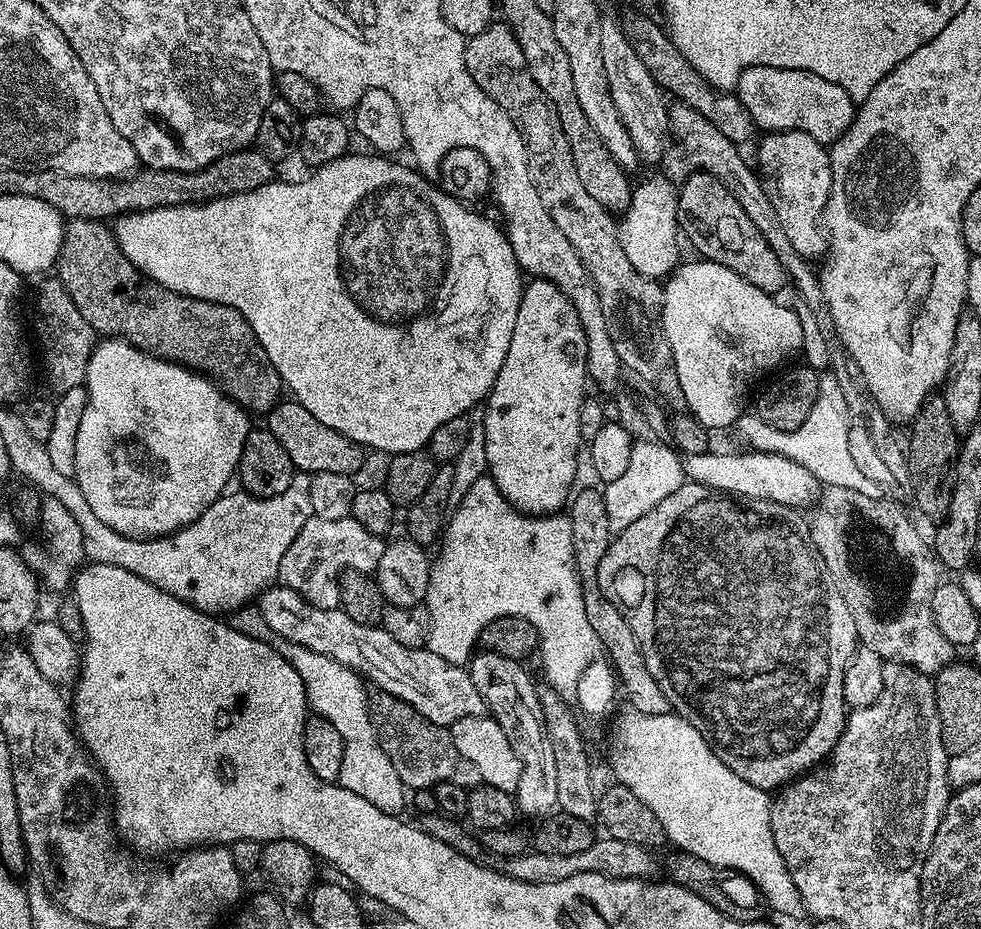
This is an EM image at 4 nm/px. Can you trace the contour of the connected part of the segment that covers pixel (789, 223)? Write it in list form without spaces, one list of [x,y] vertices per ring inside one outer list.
[[[798,130],[768,132],[756,152],[755,167],[760,184],[764,187],[774,214],[778,214],[778,226],[790,238],[794,250],[805,258],[823,257],[828,250],[828,238],[822,227],[824,207],[832,189],[832,157],[829,149],[810,134]]]

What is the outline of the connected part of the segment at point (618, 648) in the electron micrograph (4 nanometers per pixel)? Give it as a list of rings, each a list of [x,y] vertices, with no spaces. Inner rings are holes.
[[[577,491],[570,500],[570,530],[572,531],[572,545],[576,559],[576,573],[584,591],[584,605],[586,618],[590,618],[590,626],[594,626],[594,634],[598,634],[601,649],[606,653],[607,659],[616,670],[619,687],[628,698],[627,707],[642,716],[667,716],[670,709],[666,694],[662,694],[662,686],[654,682],[654,674],[646,667],[642,658],[642,650],[638,646],[638,638],[634,638],[634,630],[626,622],[623,611],[612,604],[602,594],[598,586],[598,562],[602,562],[602,534],[586,534],[586,506],[582,502],[582,494]]]

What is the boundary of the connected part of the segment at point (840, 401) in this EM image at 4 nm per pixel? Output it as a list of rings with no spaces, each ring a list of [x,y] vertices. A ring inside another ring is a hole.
[[[830,370],[823,371],[819,378],[818,398],[807,414],[802,426],[794,431],[774,430],[752,412],[744,412],[738,417],[735,425],[739,436],[747,443],[747,447],[760,452],[778,453],[810,470],[819,483],[832,487],[842,486],[844,489],[857,490],[868,498],[883,499],[886,494],[885,485],[872,482],[862,470],[855,465],[850,453],[850,416],[843,397],[838,378]]]

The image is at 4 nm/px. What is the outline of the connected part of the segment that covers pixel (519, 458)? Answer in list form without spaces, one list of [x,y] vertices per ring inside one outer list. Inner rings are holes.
[[[532,278],[524,285],[524,293],[518,306],[518,322],[514,322],[514,334],[510,338],[510,350],[506,350],[506,362],[502,362],[502,370],[498,370],[498,378],[488,393],[484,408],[484,460],[488,463],[487,475],[498,486],[498,490],[513,506],[528,516],[551,516],[559,513],[560,508],[569,503],[573,495],[572,483],[576,480],[576,451],[582,447],[580,431],[578,430],[578,410],[582,410],[582,402],[586,399],[584,387],[589,387],[588,363],[586,362],[586,334],[582,334],[582,322],[578,322],[578,310],[562,294],[562,290],[552,280]]]

